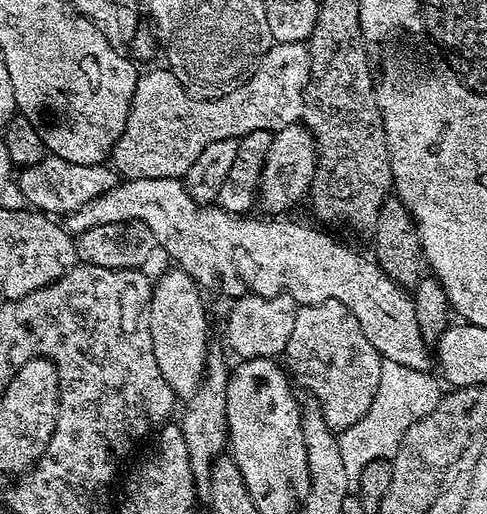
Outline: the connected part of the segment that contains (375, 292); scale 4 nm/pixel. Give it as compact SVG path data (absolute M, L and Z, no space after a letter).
M130 178L121 181L114 188L110 188L110 192L106 192L102 196L98 196L98 200L90 200L90 204L86 204L82 208L78 208L74 213L67 215L66 229L69 234L78 236L82 232L86 232L88 228L94 228L98 224L118 224L119 222L141 222L146 224L146 228L150 228L150 232L154 232L154 240L157 247L161 251L165 250L170 257L173 258L175 265L179 269L184 270L190 277L195 280L197 285L205 291L212 290L215 286L220 286L222 293L228 297L228 300L244 298L248 294L257 294L258 296L278 296L279 294L289 294L294 301L300 306L309 306L310 304L322 304L326 300L338 300L338 304L346 304L346 308L350 308L350 312L354 316L354 320L358 320L358 328L362 328L362 336L366 336L366 340L370 340L370 344L374 344L374 348L380 353L381 359L393 362L394 364L406 364L406 368L414 368L415 370L428 370L428 350L429 343L425 342L422 332L418 332L418 320L414 312L414 304L412 303L412 295L409 291L404 290L398 284L394 284L388 276L386 276L380 265L371 257L363 258L356 250L351 250L348 246L343 246L336 238L331 238L324 230L315 230L312 226L307 226L304 222L284 222L288 220L268 220L272 222L262 222L253 216L241 216L231 214L220 207L219 204L201 204L192 199L190 192L184 187L183 181L178 178Z

